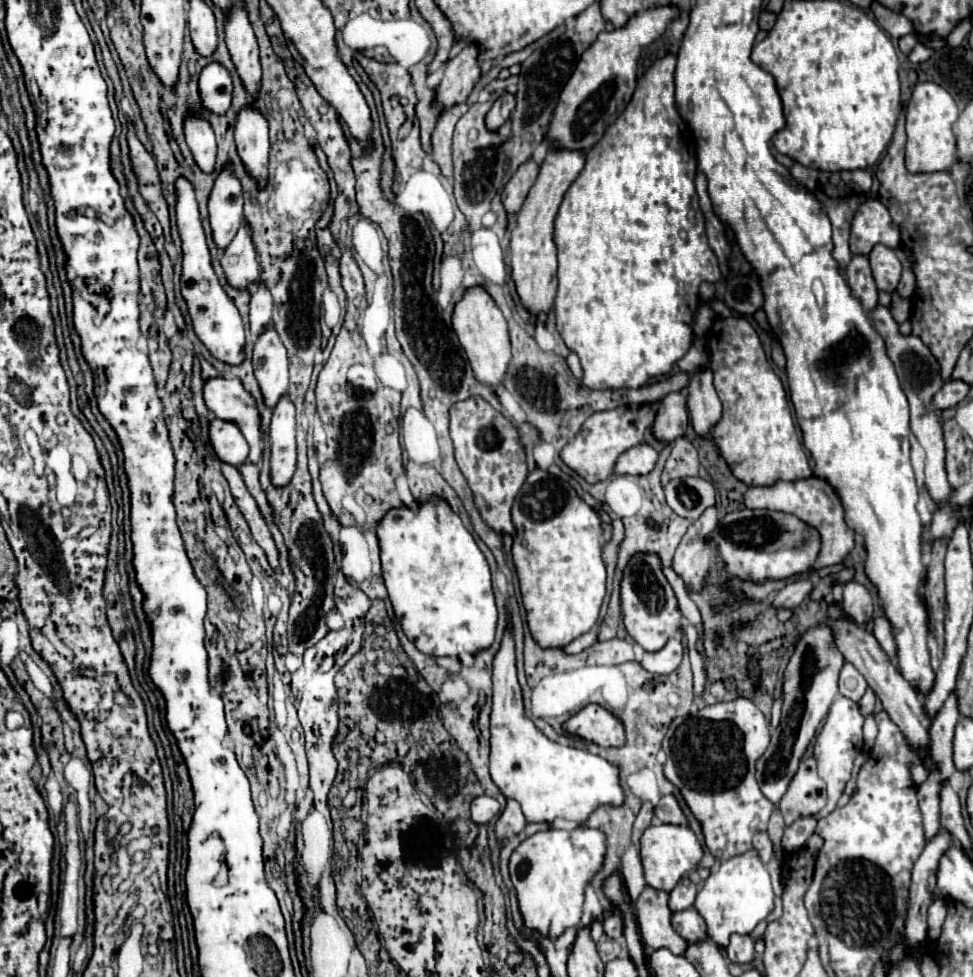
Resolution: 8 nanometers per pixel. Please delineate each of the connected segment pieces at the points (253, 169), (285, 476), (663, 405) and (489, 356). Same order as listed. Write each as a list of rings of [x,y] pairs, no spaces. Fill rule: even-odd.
[[[243,107],[235,123],[237,155],[247,173],[255,177],[257,187],[267,185],[267,159],[269,159],[269,125],[267,119],[253,107]]]
[[[283,397],[273,409],[269,439],[271,439],[271,457],[269,457],[271,483],[277,489],[283,489],[295,475],[295,465],[297,465],[295,407],[287,397]]]
[[[669,393],[655,409],[653,437],[663,443],[671,443],[683,435],[687,427],[687,399],[685,393]]]
[[[479,285],[469,287],[463,293],[463,297],[457,301],[451,323],[453,323],[453,331],[459,337],[463,351],[469,357],[475,377],[489,387],[503,383],[507,365],[511,361],[511,343],[509,343],[509,333],[507,333],[507,321],[503,313],[499,311],[499,307],[495,305],[493,297]]]

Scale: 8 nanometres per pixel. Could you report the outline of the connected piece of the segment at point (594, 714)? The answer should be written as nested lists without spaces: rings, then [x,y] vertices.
[[[589,703],[581,711],[571,715],[563,723],[563,729],[569,735],[597,743],[599,747],[619,747],[625,741],[621,719],[597,703]]]

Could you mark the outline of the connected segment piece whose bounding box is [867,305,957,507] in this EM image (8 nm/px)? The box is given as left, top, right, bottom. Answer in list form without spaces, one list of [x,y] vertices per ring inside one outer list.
[[[877,305],[875,309],[869,309],[867,311],[867,317],[873,321],[873,327],[875,331],[885,339],[885,345],[887,345],[887,355],[889,359],[893,361],[895,369],[897,369],[897,375],[899,375],[899,381],[901,381],[901,389],[903,393],[907,395],[907,401],[909,401],[909,407],[911,407],[911,431],[913,435],[917,437],[917,441],[923,445],[925,453],[927,453],[927,459],[925,459],[925,485],[931,493],[931,497],[935,501],[939,501],[941,505],[949,505],[949,507],[957,507],[953,501],[951,501],[951,485],[947,481],[947,475],[945,475],[945,445],[943,445],[943,429],[941,429],[941,421],[933,409],[933,395],[943,387],[943,377],[941,377],[941,369],[939,369],[939,363],[935,361],[935,357],[931,355],[931,351],[923,345],[923,341],[915,335],[907,335],[903,337],[899,333],[899,327],[897,323],[893,321],[891,313],[887,307],[883,305]]]

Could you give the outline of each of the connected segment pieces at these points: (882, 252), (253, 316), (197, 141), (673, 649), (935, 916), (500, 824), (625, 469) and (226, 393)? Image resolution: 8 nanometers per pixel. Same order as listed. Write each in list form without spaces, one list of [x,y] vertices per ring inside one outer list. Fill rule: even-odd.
[[[875,245],[873,251],[869,253],[869,263],[877,289],[893,293],[903,271],[903,265],[895,255],[895,251],[885,245]]]
[[[257,285],[257,291],[251,295],[251,313],[249,313],[249,325],[253,335],[265,333],[265,329],[271,323],[271,309],[273,301],[265,285]]]
[[[191,117],[185,121],[185,137],[199,169],[203,169],[205,173],[213,173],[217,145],[211,125],[201,117]]]
[[[671,637],[667,641],[667,645],[663,649],[659,649],[659,653],[643,653],[643,659],[639,661],[639,665],[643,669],[647,669],[649,673],[659,673],[659,675],[667,675],[671,671],[675,671],[681,663],[683,657],[683,647],[681,641],[677,637]]]
[[[943,899],[933,901],[931,907],[929,907],[929,917],[927,917],[927,921],[929,921],[927,939],[929,939],[931,943],[937,943],[937,937],[939,937],[939,933],[941,933],[941,925],[943,925],[943,921],[945,921],[945,915],[947,915],[947,909],[945,909]]]
[[[509,799],[507,801],[507,807],[503,809],[503,813],[499,815],[497,823],[495,823],[495,835],[497,835],[497,841],[503,843],[507,839],[507,833],[519,833],[525,829],[525,817],[521,813],[521,807],[517,801]]]
[[[645,443],[635,445],[619,455],[619,461],[615,463],[615,473],[619,473],[619,475],[625,475],[625,473],[627,475],[647,475],[655,467],[657,457],[659,457],[659,453],[653,447],[649,447]]]
[[[227,377],[207,379],[203,383],[203,399],[209,411],[215,413],[215,417],[241,425],[241,433],[251,447],[249,461],[259,463],[263,453],[259,413],[255,409],[255,399],[243,389],[241,381]]]

